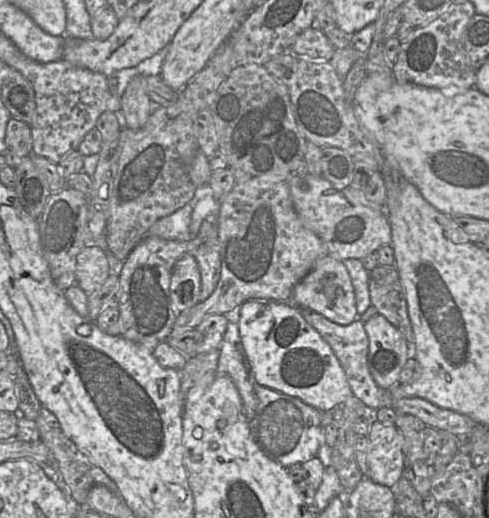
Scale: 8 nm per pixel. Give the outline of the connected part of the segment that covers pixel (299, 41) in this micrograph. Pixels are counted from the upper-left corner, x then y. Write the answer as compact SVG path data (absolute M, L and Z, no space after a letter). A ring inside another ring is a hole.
M313 25L297 36L290 47L290 51L298 55L329 61L335 52L335 48L323 31Z

